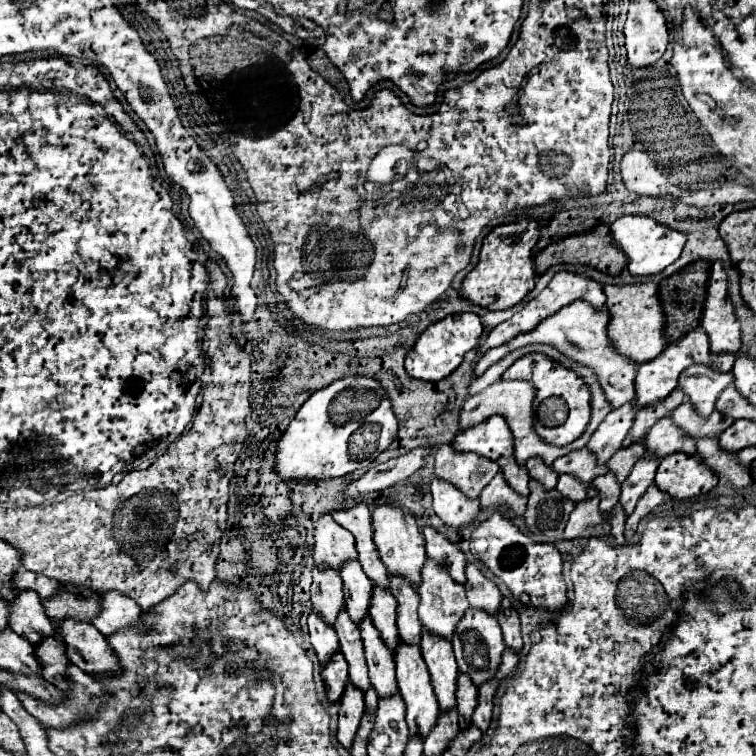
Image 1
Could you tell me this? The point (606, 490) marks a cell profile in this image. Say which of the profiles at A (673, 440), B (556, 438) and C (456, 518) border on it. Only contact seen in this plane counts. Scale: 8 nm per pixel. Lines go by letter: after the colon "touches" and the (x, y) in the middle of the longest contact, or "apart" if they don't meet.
A: apart
B: apart
C: apart

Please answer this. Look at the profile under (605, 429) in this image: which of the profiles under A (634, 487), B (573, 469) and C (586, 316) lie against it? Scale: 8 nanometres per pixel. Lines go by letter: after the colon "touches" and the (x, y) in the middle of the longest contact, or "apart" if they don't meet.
A: apart
B: touches (593, 457)
C: touches (622, 405)

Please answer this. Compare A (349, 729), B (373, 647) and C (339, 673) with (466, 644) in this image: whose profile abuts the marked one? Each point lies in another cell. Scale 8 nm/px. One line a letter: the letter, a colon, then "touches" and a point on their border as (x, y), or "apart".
A: apart
B: apart
C: apart

